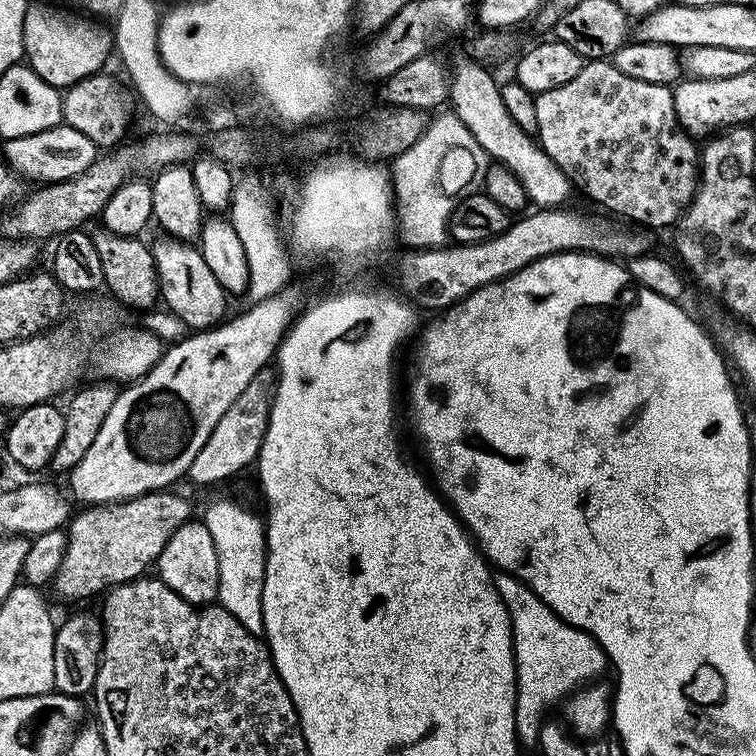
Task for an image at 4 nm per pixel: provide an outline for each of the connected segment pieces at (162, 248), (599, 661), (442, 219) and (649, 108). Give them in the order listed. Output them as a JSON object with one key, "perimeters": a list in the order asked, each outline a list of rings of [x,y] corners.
{"perimeters":[[[[163,239],[151,245],[152,256],[156,259],[156,276],[160,280],[163,307],[188,326],[196,326],[194,324],[199,320],[219,321],[225,315],[226,293],[218,278],[214,278],[210,266],[206,266],[206,258],[202,258],[199,247],[186,246],[183,240]]],[[[497,571],[491,577],[491,581],[496,588],[496,593],[500,595],[500,600],[506,606],[512,627],[512,653],[516,659],[516,738],[521,745],[532,746],[537,743],[537,736],[546,716],[544,711],[551,704],[559,705],[561,701],[589,682],[603,677],[600,675],[603,674],[604,668],[606,672],[610,661],[604,655],[600,643],[590,633],[567,624],[557,612],[550,610],[550,606],[541,602],[521,580],[517,580],[513,573]]],[[[419,142],[397,155],[391,163],[390,183],[396,230],[399,240],[401,238],[409,249],[441,248],[449,241],[447,224],[454,206],[452,202],[440,202],[439,176],[440,156],[429,152]]],[[[590,60],[585,63],[584,68],[578,74],[578,78],[570,78],[566,86],[558,86],[558,90],[546,90],[536,96],[536,105],[534,106],[534,115],[537,118],[535,139],[538,141],[540,149],[544,151],[553,162],[566,174],[566,178],[577,189],[584,188],[584,192],[596,204],[601,204],[605,208],[605,213],[613,217],[625,216],[628,221],[636,226],[648,228],[668,228],[679,221],[688,203],[692,200],[692,195],[696,193],[698,183],[698,144],[693,137],[681,128],[674,114],[674,98],[672,97],[672,88],[666,84],[655,84],[654,82],[639,81],[638,78],[632,78],[629,74],[624,74],[622,70],[615,67],[608,60]]]]}

